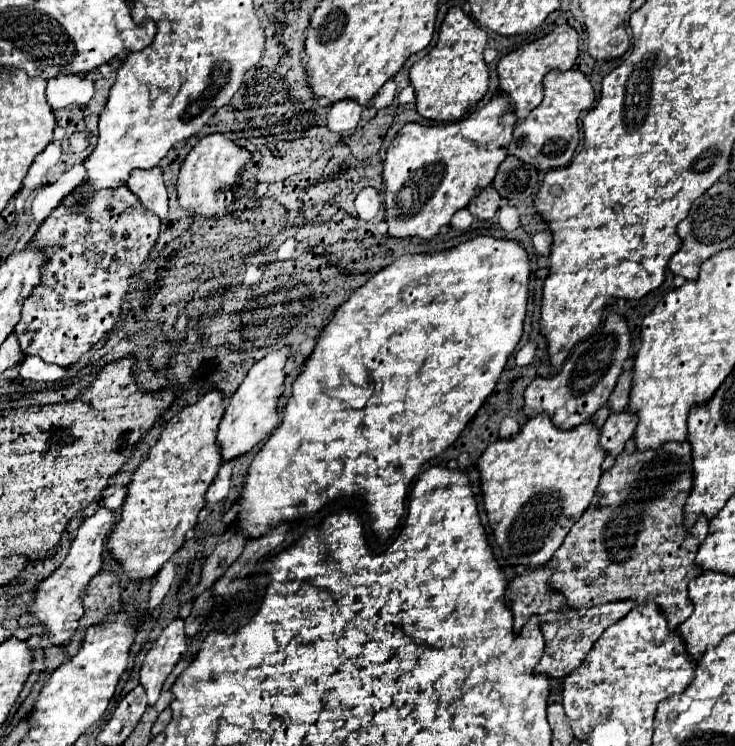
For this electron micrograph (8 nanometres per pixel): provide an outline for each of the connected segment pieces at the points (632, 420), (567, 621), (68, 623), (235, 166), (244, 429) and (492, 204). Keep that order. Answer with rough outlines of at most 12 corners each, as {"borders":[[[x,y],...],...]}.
{"borders":[[[610,414],[600,446],[618,456],[636,428],[636,414]],[[548,566],[506,588],[514,632],[536,614],[546,640],[538,674],[572,674],[632,602],[578,616],[548,588]],[[100,508],[82,522],[62,566],[38,584],[28,614],[66,646],[84,588],[102,568],[116,524]],[[204,136],[178,178],[180,206],[206,218],[234,206],[252,154]],[[290,350],[256,362],[220,420],[222,460],[248,454],[278,426]],[[488,186],[468,204],[478,220],[494,218],[500,194]]]}

